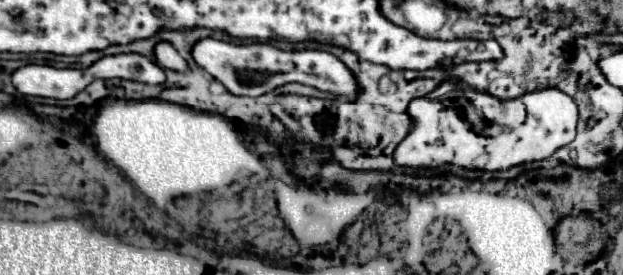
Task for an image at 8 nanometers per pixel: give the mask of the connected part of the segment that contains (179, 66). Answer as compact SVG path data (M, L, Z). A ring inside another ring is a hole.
M160 42L154 50L156 60L162 68L170 68L176 72L188 72L188 62L168 44L168 42Z

